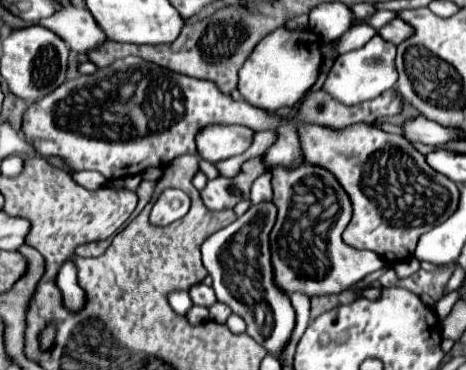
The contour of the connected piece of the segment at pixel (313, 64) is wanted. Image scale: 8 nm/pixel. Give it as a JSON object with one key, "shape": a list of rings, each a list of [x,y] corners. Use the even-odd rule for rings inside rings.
{"shape":[[[277,27],[255,45],[253,53],[239,69],[237,89],[241,97],[249,105],[265,111],[293,107],[313,87],[313,83],[319,77],[323,65],[321,45],[323,45],[321,37],[309,27],[297,31],[291,31],[287,27]]]}

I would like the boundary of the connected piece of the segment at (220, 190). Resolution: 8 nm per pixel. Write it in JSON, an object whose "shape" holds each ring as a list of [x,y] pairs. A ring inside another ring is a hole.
{"shape":[[[261,157],[257,159],[249,159],[243,165],[243,171],[239,177],[235,179],[227,179],[227,177],[219,177],[213,179],[205,185],[205,189],[201,191],[201,199],[205,203],[207,209],[211,211],[221,211],[221,209],[233,209],[239,201],[249,199],[249,189],[253,185],[253,181],[263,175],[267,169],[263,167]]]}

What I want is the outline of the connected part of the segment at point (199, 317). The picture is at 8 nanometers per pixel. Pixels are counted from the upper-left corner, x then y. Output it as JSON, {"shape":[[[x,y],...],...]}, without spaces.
{"shape":[[[193,305],[193,307],[185,313],[185,317],[187,317],[187,321],[189,321],[191,325],[199,325],[199,323],[203,323],[203,321],[209,321],[209,311],[207,311],[207,307],[197,307],[197,305]]]}

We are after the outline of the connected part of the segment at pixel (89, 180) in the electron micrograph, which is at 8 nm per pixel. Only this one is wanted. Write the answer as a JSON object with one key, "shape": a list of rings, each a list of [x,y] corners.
{"shape":[[[77,171],[77,173],[73,173],[73,179],[75,179],[75,183],[79,183],[85,189],[99,189],[107,183],[107,179],[103,179],[103,175],[99,175],[95,171]]]}

